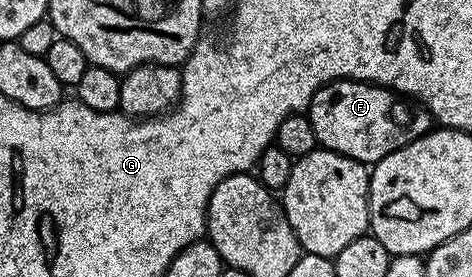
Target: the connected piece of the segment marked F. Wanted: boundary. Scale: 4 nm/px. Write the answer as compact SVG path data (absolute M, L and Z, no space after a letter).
M337 79L325 83L312 97L308 114L319 148L335 151L367 165L379 163L388 157L388 153L396 153L396 149L427 135L432 129L430 112L421 103L388 87L361 83L358 79Z

